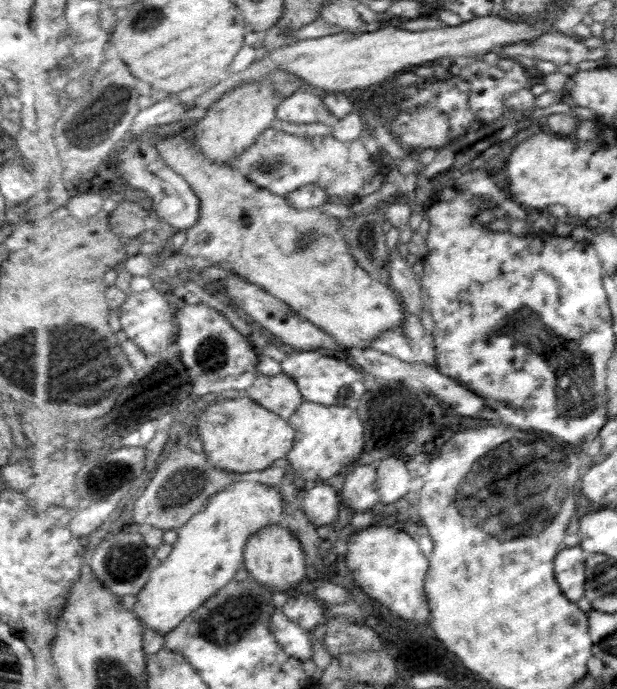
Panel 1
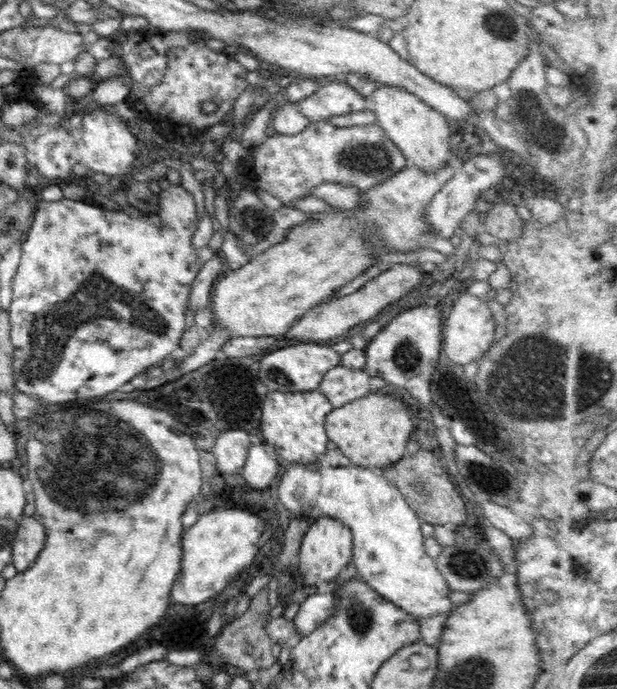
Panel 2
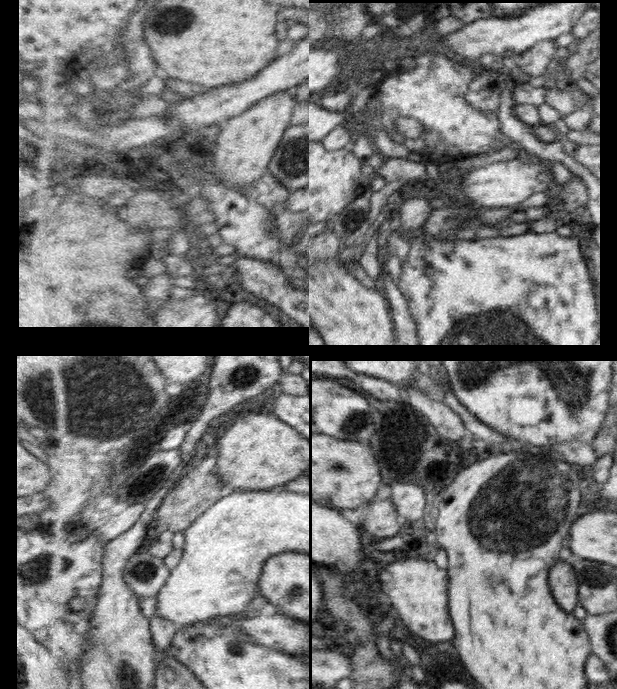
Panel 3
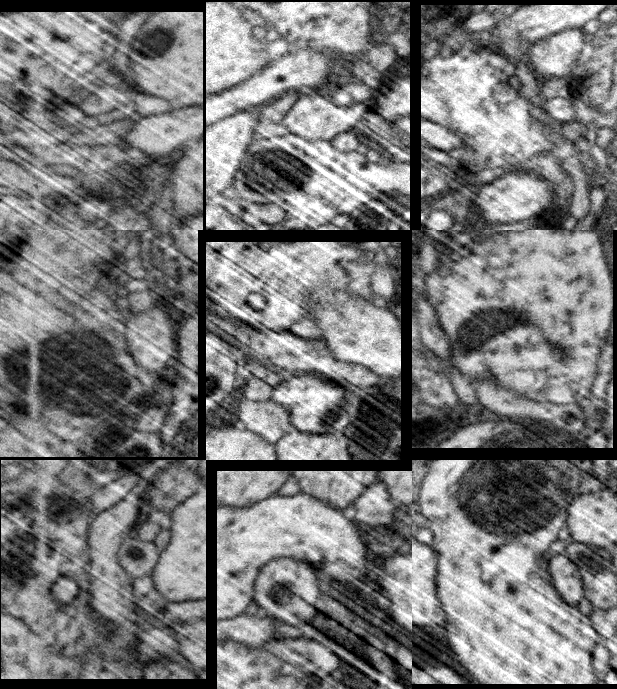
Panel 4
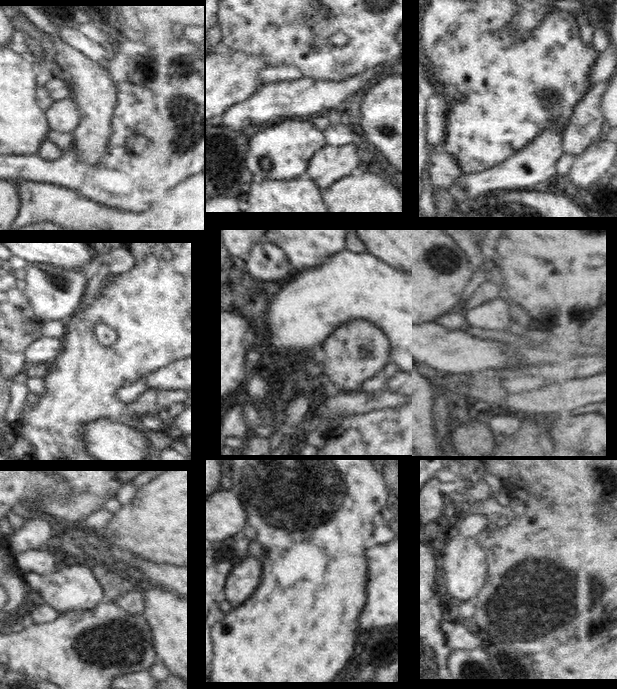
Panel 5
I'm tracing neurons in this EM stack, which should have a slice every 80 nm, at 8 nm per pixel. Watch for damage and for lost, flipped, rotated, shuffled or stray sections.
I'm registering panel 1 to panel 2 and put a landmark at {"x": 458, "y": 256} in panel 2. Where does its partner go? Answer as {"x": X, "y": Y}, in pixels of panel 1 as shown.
{"x": 171, "y": 256}

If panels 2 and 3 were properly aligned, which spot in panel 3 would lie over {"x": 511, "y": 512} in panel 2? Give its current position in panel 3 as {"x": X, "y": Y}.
{"x": 110, "y": 519}

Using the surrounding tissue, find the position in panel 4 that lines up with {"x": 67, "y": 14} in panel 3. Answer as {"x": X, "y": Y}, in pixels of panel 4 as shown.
{"x": 54, "y": 42}

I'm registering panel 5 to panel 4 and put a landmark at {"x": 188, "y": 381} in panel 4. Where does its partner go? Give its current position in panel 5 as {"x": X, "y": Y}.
{"x": 428, "y": 602}

